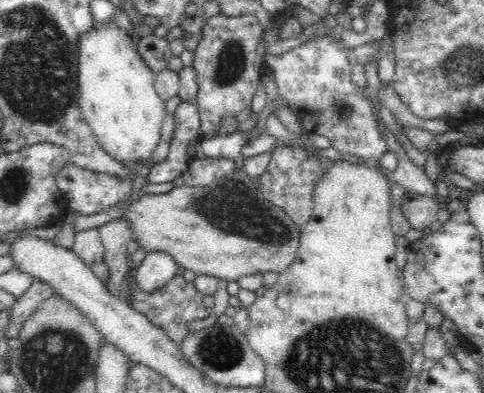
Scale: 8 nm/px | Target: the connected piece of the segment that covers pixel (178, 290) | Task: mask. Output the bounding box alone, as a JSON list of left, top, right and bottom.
[126,275,214,349]

